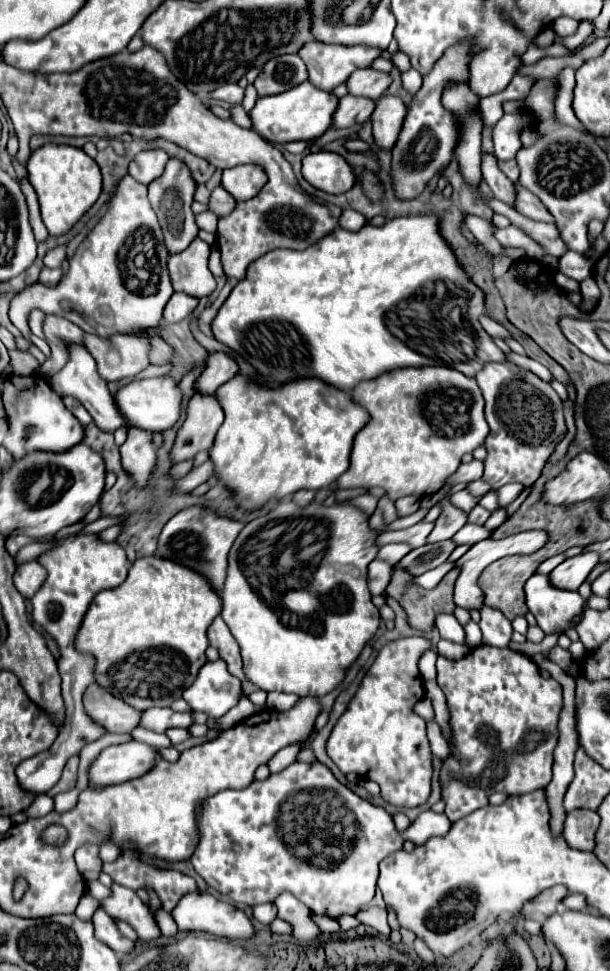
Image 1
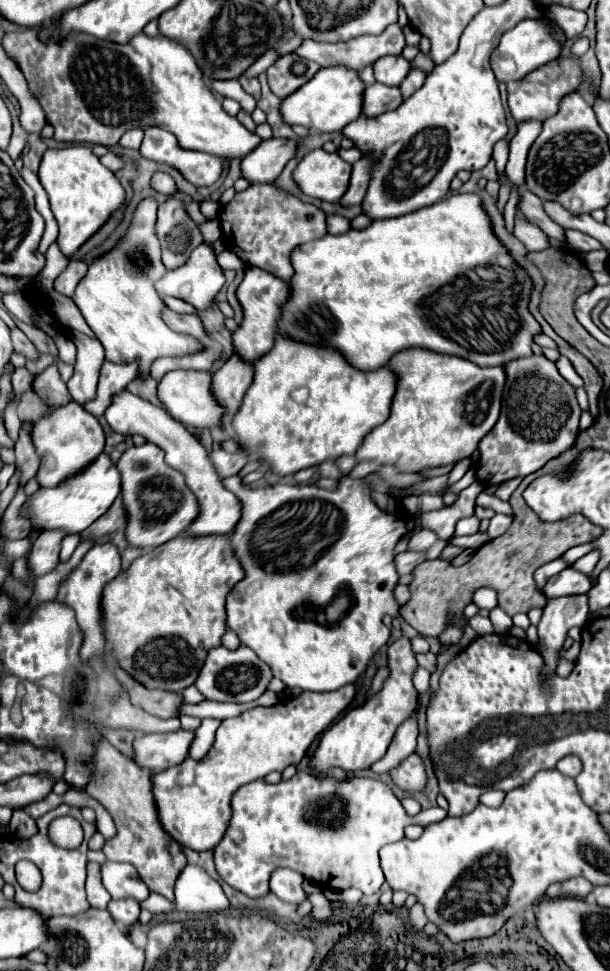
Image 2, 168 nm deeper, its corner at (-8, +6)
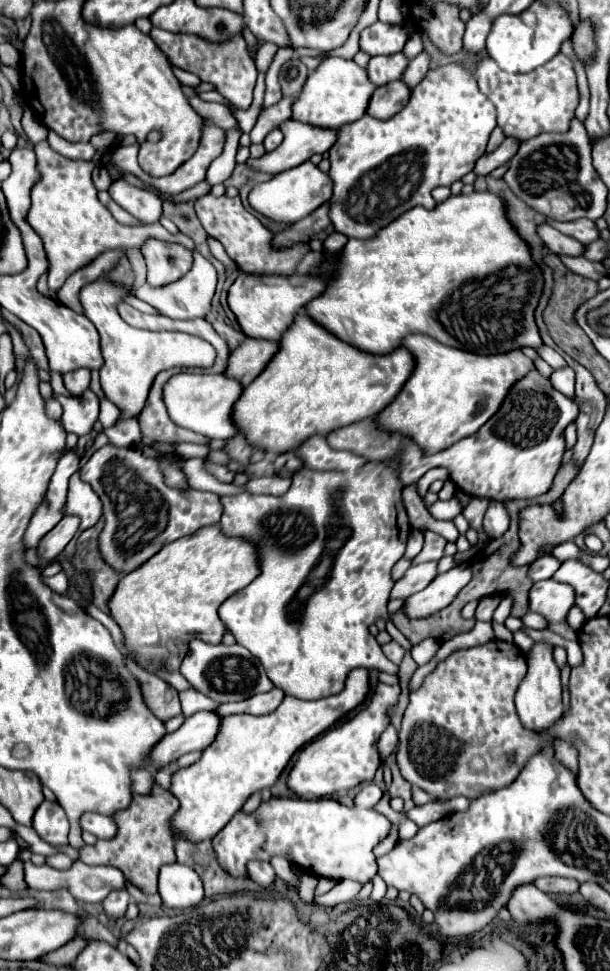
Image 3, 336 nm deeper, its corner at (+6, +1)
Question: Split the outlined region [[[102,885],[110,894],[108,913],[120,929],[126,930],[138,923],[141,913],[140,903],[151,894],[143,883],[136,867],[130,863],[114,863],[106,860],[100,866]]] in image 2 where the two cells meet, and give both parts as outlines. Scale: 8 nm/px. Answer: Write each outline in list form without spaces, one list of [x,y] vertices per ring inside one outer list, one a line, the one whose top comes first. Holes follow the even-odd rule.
[[[106,860],[100,866],[100,877],[102,885],[113,900],[135,899],[141,903],[151,894],[138,875],[136,867],[130,863]]]
[[[110,899],[110,903],[107,904],[107,910],[112,915],[116,925],[120,929],[126,930],[136,922],[138,923],[141,906],[135,899]]]

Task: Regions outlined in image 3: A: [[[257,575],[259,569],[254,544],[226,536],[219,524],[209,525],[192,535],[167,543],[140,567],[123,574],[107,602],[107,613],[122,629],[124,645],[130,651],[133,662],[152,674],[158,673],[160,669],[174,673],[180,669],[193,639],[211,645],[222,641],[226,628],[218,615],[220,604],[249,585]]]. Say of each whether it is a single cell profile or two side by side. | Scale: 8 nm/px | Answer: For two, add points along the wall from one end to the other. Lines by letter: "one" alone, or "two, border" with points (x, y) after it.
A: one

